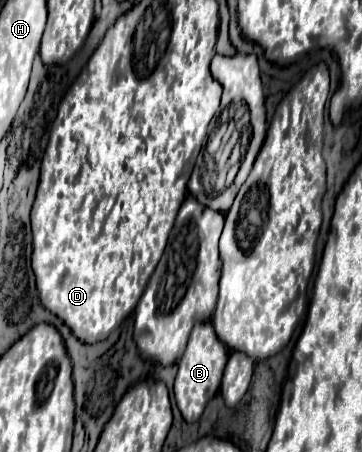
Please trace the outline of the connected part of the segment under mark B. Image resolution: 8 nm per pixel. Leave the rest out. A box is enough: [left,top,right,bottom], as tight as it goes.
[175,322,229,424]

